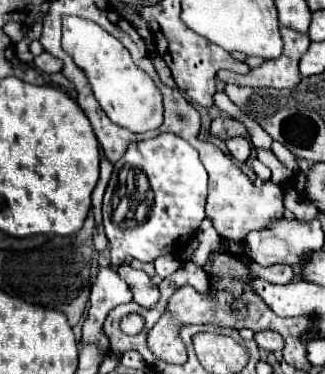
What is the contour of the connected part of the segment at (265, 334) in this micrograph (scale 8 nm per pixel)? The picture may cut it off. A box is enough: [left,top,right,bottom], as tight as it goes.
[254,331,284,353]

